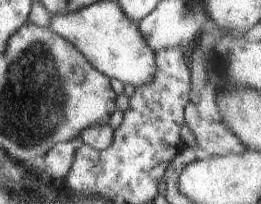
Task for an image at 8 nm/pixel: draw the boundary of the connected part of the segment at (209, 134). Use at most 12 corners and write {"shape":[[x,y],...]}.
{"shape":[[192,102],[184,117],[208,154],[242,154],[244,142],[222,122],[204,120]]}

